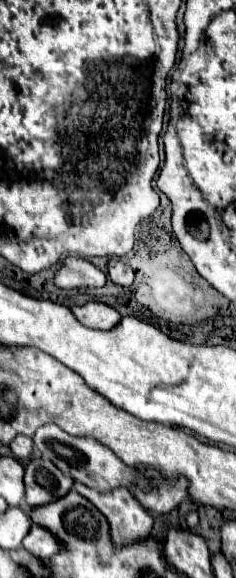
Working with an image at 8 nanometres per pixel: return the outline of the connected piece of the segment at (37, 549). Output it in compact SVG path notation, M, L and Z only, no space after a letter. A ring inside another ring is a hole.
M41 525L31 527L29 535L25 537L23 547L27 551L31 551L33 555L37 555L39 559L49 559L53 555L59 555L59 549L61 549L61 553L65 551L65 545L59 543L51 531L41 531Z

